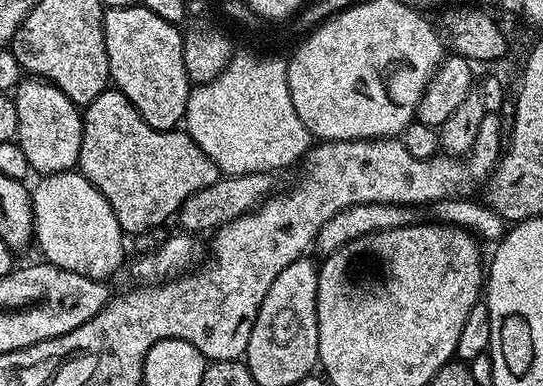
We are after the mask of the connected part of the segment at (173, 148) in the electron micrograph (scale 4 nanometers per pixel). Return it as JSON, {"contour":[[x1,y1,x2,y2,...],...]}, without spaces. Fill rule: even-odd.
{"contour":[[114,87,107,88,97,99,93,99,82,110,83,134,81,135,81,151,79,152,78,172,108,200,113,214,117,217,124,234,147,233,167,220,174,218,183,200,192,197,201,187,209,187,209,183,217,183,220,179,219,169,197,147,197,143,182,128,154,129,141,119,137,107,125,99,125,95]]}

